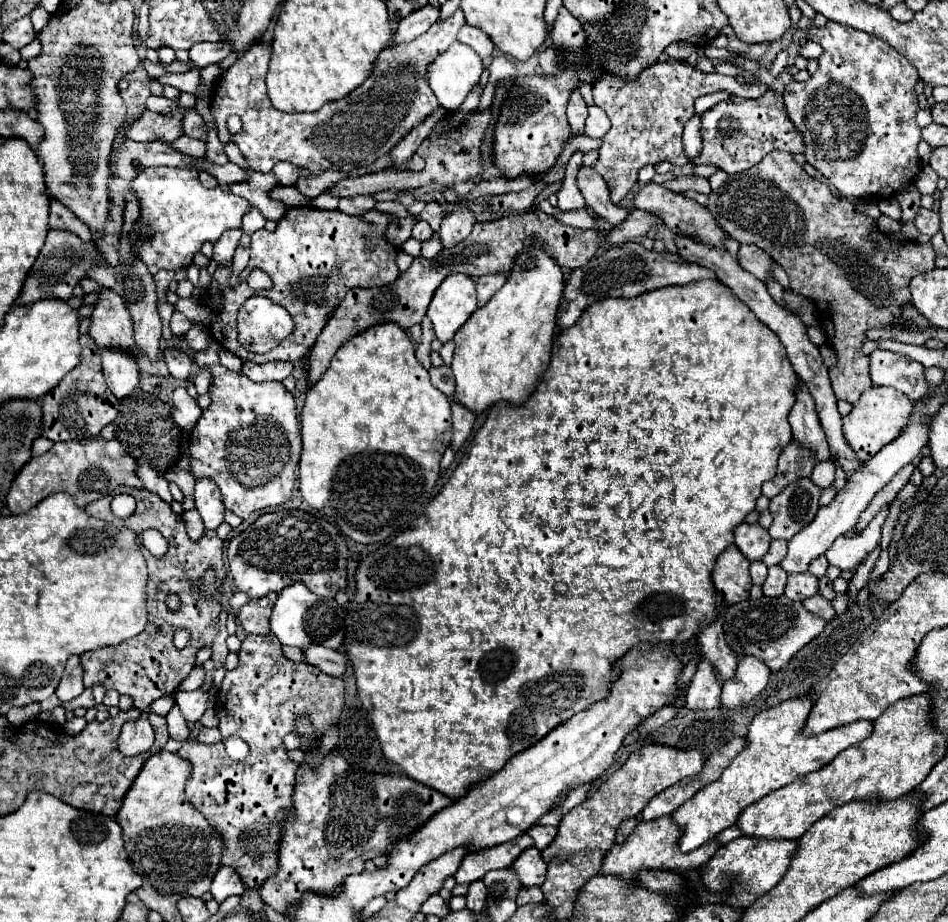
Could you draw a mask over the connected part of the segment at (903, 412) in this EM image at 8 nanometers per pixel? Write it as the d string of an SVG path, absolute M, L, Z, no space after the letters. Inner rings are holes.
M869 387L867 391L863 391L863 397L859 397L859 401L853 405L853 411L843 417L843 435L847 439L847 445L855 451L857 459L867 461L875 453L879 453L887 443L891 443L907 425L911 409L913 401L897 389Z

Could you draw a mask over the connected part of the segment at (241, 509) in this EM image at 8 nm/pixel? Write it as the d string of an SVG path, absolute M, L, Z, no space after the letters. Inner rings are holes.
M209 339L209 347L203 351L197 351L193 357L197 357L197 363L209 365L211 377L213 377L213 389L211 393L211 405L203 409L201 419L191 431L191 473L199 477L211 477L217 481L223 503L227 509L231 509L241 519L247 519L253 511L265 509L265 507L277 507L291 499L293 485L295 485L295 469L299 465L301 455L301 433L299 433L299 421L297 421L297 409L295 409L295 395L285 389L283 383L253 383L243 373L227 371L219 365L217 353L219 343L215 339Z

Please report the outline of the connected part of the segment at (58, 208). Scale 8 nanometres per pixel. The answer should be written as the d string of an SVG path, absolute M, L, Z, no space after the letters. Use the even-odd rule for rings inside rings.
M51 201L51 213L49 213L49 227L51 229L63 229L63 231L71 231L75 235L79 235L81 239L93 241L91 231L85 223L81 223L69 209L65 209L61 203Z

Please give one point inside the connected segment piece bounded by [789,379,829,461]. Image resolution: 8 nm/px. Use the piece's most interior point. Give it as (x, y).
(804, 420)

